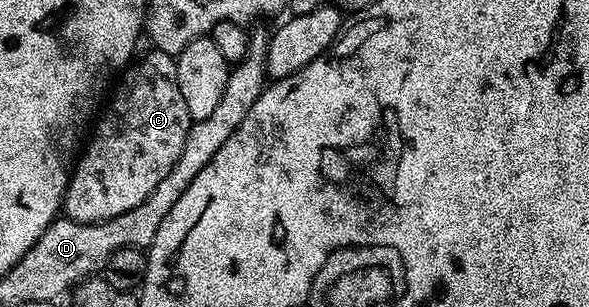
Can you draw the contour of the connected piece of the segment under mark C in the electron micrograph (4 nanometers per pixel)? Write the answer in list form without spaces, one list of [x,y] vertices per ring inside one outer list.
[[[161,50],[140,54],[118,76],[67,181],[62,214],[78,223],[100,223],[137,209],[165,181],[185,149],[193,122],[177,85],[176,56]]]

